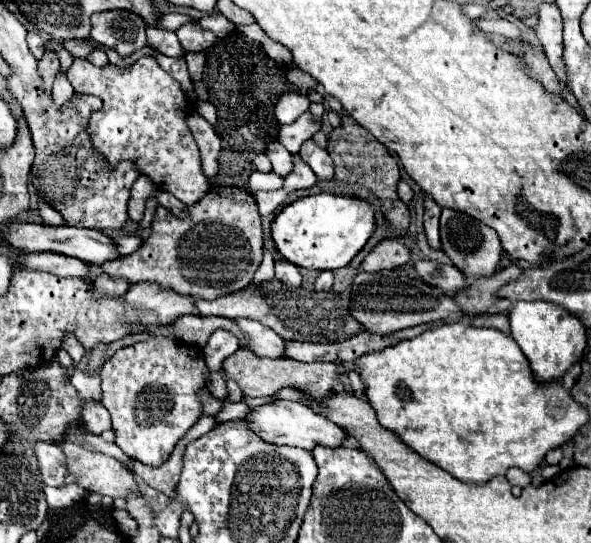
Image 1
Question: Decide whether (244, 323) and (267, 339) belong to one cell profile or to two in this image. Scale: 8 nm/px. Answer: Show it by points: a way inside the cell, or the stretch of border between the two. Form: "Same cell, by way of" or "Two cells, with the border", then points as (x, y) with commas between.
Same cell, by way of (256, 332)

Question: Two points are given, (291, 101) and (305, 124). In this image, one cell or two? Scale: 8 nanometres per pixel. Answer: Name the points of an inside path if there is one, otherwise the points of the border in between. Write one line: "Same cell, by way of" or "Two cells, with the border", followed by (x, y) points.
Two cells, with the border (281, 126), (293, 124), (293, 122), (295, 122), (295, 120), (297, 120), (297, 118), (301, 116), (301, 114), (304, 114), (305, 112), (309, 111)

